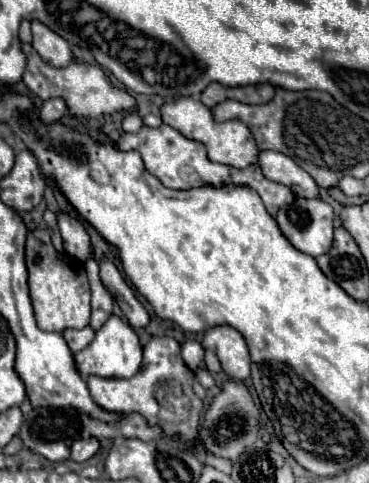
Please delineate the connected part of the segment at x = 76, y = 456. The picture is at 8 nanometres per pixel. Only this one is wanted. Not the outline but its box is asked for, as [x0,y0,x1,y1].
[70,437,98,461]

